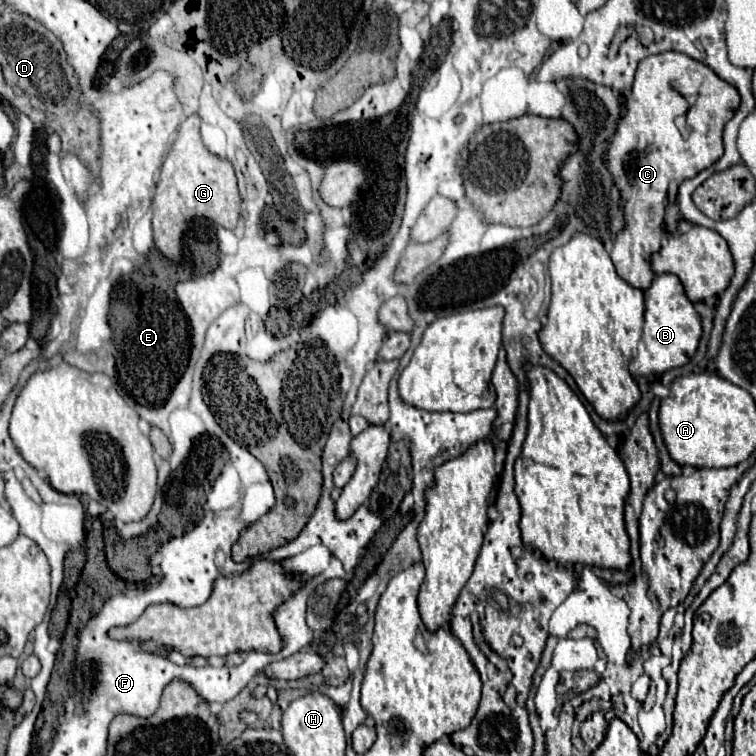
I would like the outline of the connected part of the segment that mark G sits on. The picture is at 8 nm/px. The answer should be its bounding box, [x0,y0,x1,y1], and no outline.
[152,114,240,262]

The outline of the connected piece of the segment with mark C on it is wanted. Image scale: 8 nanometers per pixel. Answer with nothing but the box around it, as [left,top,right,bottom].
[602,52,740,290]

